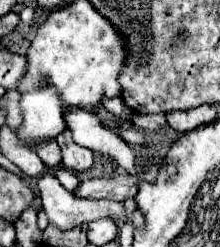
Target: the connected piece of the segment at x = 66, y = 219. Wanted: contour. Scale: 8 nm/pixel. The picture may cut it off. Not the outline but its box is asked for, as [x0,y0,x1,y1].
[37,174,125,230]

